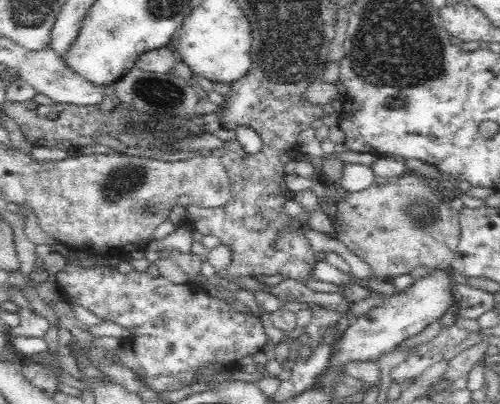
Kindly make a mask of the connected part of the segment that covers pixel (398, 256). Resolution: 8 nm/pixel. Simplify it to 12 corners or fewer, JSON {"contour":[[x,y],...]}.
{"contour":[[408,171],[332,208],[334,237],[391,279],[450,267],[460,201]]}

